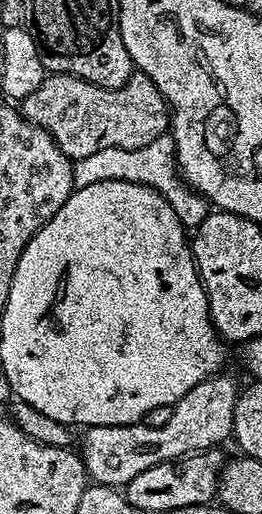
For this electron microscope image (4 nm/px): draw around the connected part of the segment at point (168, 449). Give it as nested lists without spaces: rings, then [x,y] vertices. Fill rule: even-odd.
[[[217,374],[198,382],[194,390],[190,390],[172,405],[170,419],[162,426],[151,428],[146,422],[134,424],[94,424],[83,429],[84,437],[78,440],[78,455],[84,462],[84,471],[95,483],[123,486],[130,482],[130,478],[142,474],[142,470],[150,470],[150,466],[158,466],[162,462],[179,460],[181,456],[193,452],[206,452],[220,446],[224,439],[232,436],[234,426],[234,406],[238,395],[238,387],[225,374]]]

